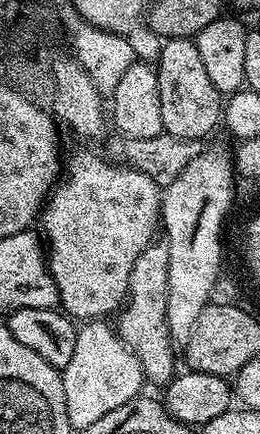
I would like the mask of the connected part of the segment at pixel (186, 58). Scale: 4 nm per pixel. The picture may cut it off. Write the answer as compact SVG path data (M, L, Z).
M172 37L162 42L162 50L156 62L160 83L160 115L164 118L164 131L185 141L203 139L214 128L219 128L224 108L223 94L212 87L208 70L200 60L189 37Z

